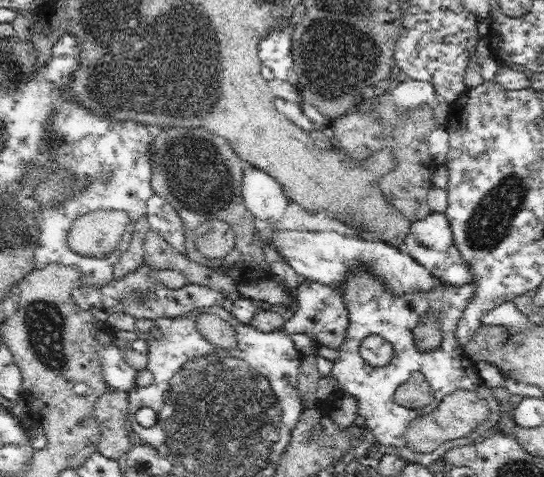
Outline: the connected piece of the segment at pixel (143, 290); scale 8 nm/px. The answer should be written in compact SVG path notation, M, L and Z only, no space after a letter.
M141 264L137 270L125 274L123 277L116 276L114 280L101 286L101 288L89 288L79 283L72 290L72 299L79 308L91 311L92 315L99 320L106 318L114 312L131 314L135 319L149 318L154 321L159 317L176 317L206 311L210 306L223 304L224 294L216 288L203 286L201 284L187 283L183 288L177 290L167 288L152 277L152 266Z

